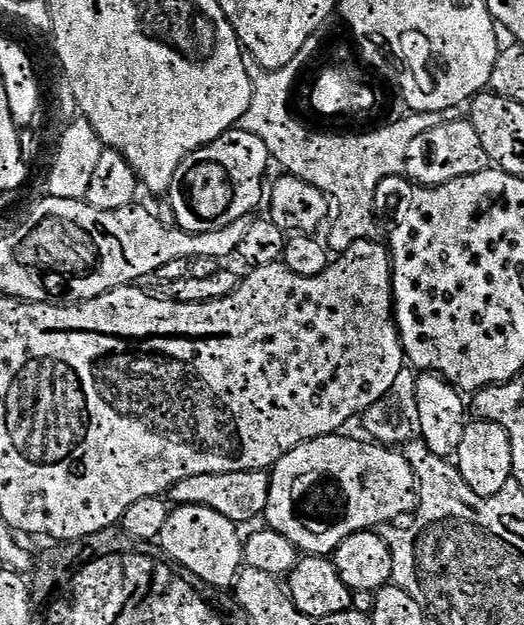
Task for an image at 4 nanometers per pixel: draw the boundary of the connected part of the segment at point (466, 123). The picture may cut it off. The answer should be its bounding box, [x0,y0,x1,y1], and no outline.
[405,118,490,186]

